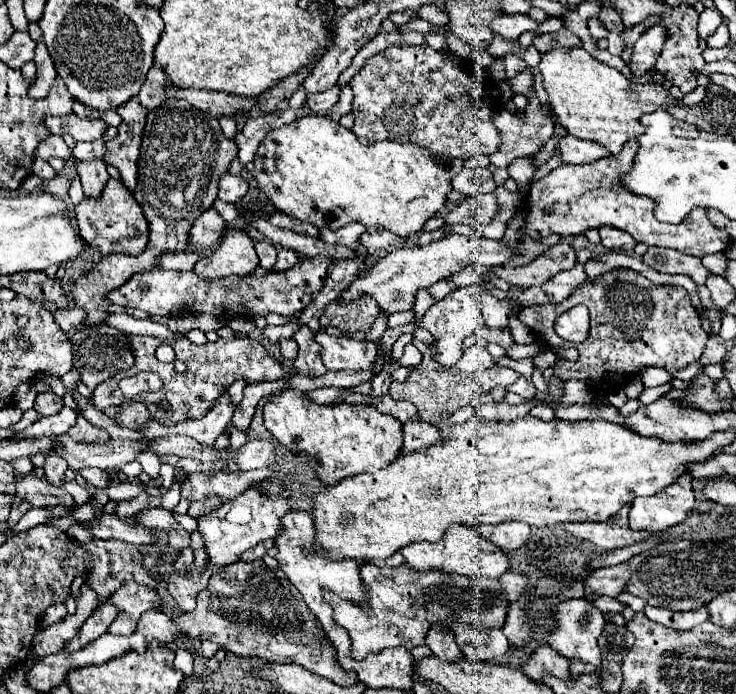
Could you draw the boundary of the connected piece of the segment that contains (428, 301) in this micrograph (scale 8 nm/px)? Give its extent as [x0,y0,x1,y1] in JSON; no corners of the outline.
[414,289,436,323]

